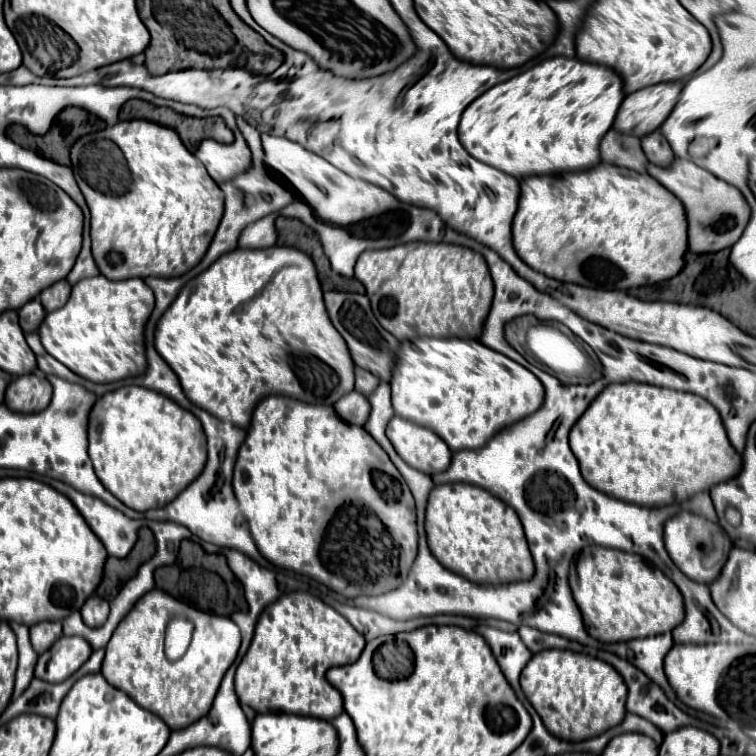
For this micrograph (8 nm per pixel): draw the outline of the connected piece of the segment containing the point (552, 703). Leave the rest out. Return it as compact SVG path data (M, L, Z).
M542 650L532 656L520 676L528 702L556 738L580 742L618 726L626 716L626 684L606 662L570 650Z

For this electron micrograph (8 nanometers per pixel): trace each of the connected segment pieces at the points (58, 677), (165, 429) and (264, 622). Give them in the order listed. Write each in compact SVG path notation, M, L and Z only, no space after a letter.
M62 636L46 654L38 658L36 678L46 682L62 682L72 676L92 654L90 644L78 636Z
M122 386L104 394L94 404L88 424L88 454L104 488L128 508L146 512L166 506L166 502L172 502L174 496L178 496L190 482L194 482L194 478L198 478L206 464L206 436L198 418L194 418L194 414L188 410L182 410L164 394L140 386Z
M290 592L278 598L278 602L270 604L262 612L262 618L258 620L254 632L254 640L246 656L236 668L236 676L234 676L236 696L240 704L254 708L258 714L286 712L286 714L302 714L302 716L332 720L344 710L342 696L336 688L326 684L324 674L332 666L344 666L356 662L364 650L364 644L366 644L364 636L360 636L344 616L340 616L334 608L324 604L320 598L308 592Z

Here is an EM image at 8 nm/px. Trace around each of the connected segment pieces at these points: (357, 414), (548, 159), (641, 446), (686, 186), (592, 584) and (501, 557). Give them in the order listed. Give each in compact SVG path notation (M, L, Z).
M352 390L350 394L342 396L336 404L334 404L336 412L340 414L340 418L348 424L356 424L356 426L364 426L366 418L370 416L370 402L366 396L362 396L360 392Z
M558 56L476 98L462 114L458 136L476 160L518 180L588 170L602 162L600 142L612 128L622 98L622 78L614 70Z
M640 382L606 386L574 424L570 432L570 448L580 462L584 480L592 488L646 508L684 502L694 494L710 490L718 482L736 478L742 468L742 456L734 450L734 446L730 446L722 418L710 402L690 392Z
M676 158L668 168L648 164L648 174L682 200L688 216L688 246L692 252L712 254L724 248L732 248L734 242L742 236L746 222L750 220L750 206L738 188L682 158Z
M586 546L570 568L570 588L576 604L582 610L588 634L600 642L626 642L634 638L664 634L684 620L684 602L676 584L658 568L648 564L642 556L634 556L630 552L604 546Z
M442 484L430 492L426 508L426 534L432 554L450 572L474 584L506 584L530 580L534 562L516 512L472 484Z

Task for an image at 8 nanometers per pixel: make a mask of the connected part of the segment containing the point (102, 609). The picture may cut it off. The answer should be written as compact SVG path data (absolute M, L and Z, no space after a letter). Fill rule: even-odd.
M90 596L86 600L86 604L82 606L82 610L80 610L84 624L90 626L90 628L102 626L106 622L106 618L108 618L108 612L110 612L108 602L104 598L100 598L100 596Z

